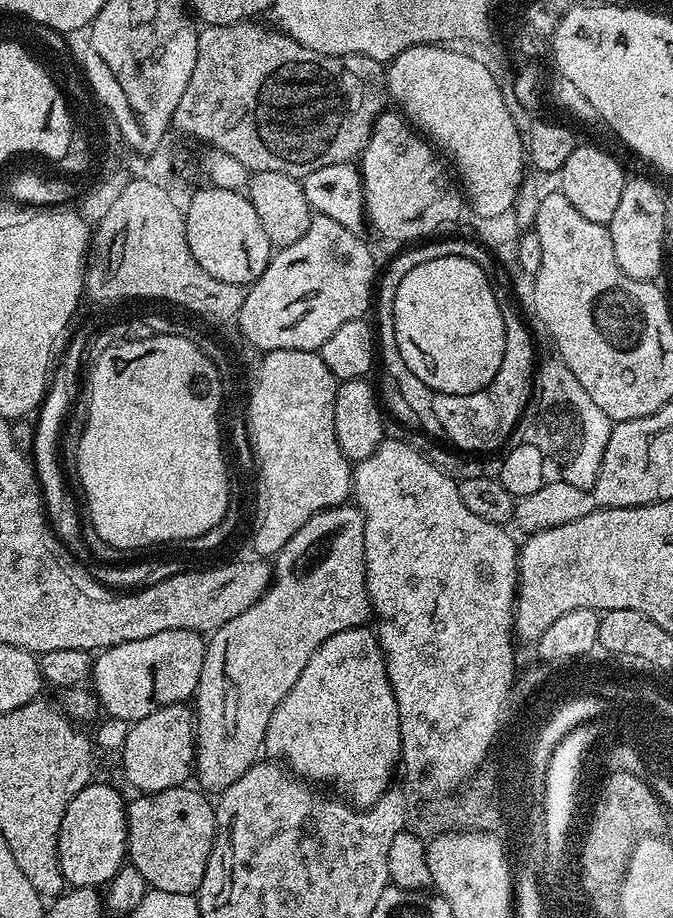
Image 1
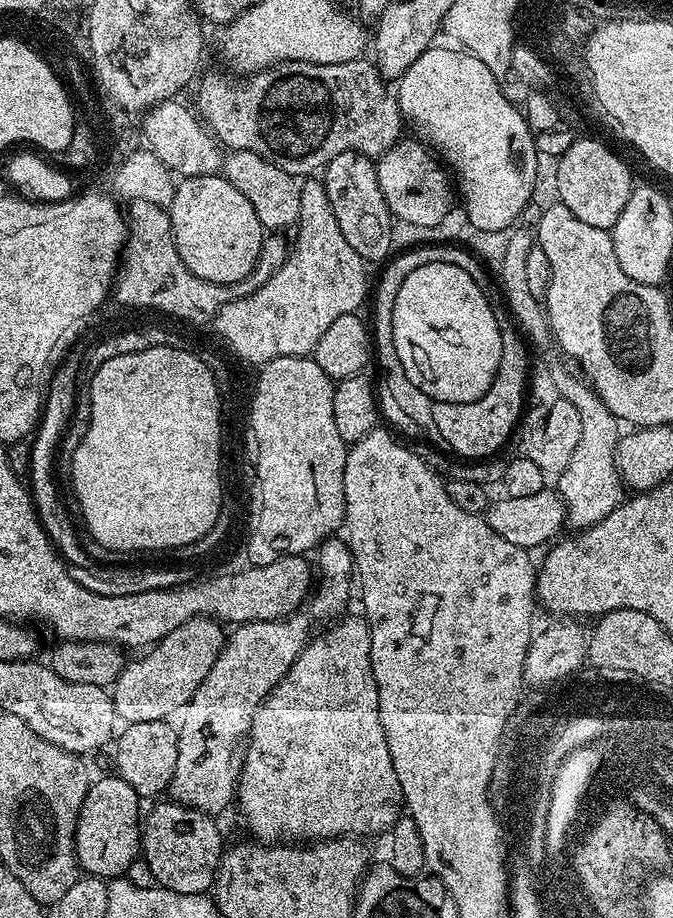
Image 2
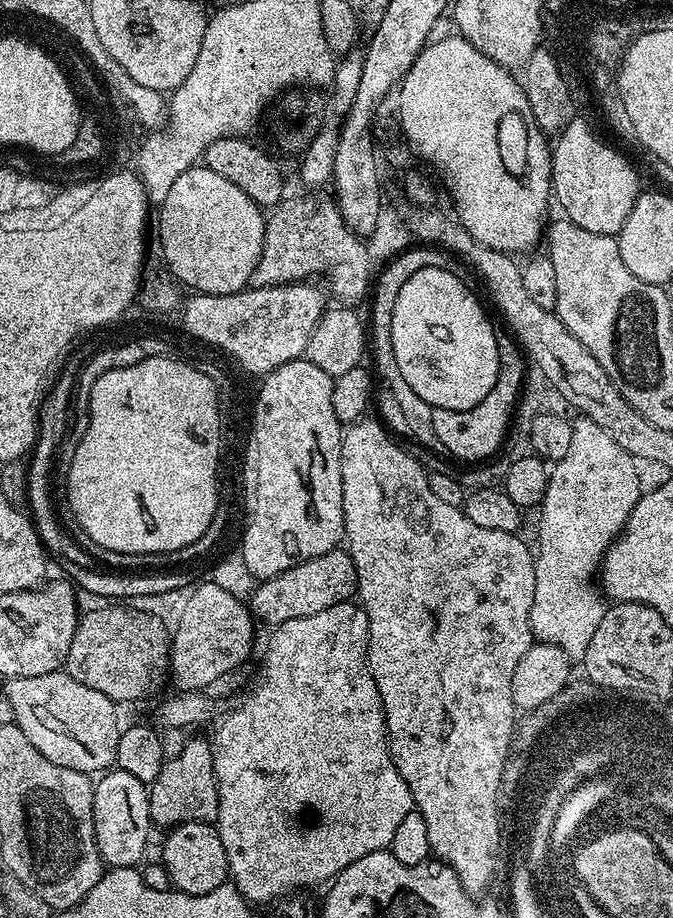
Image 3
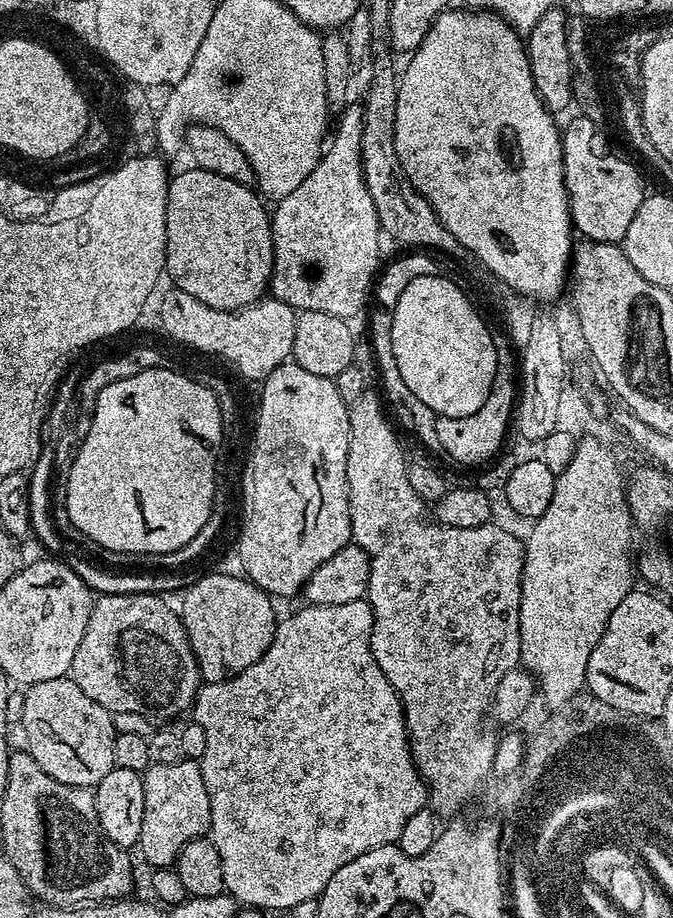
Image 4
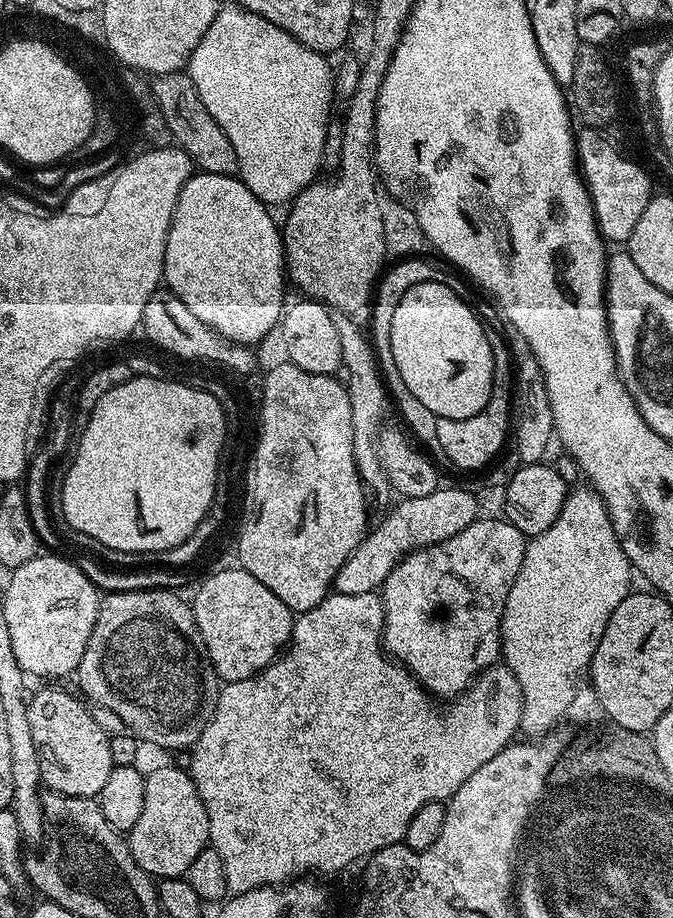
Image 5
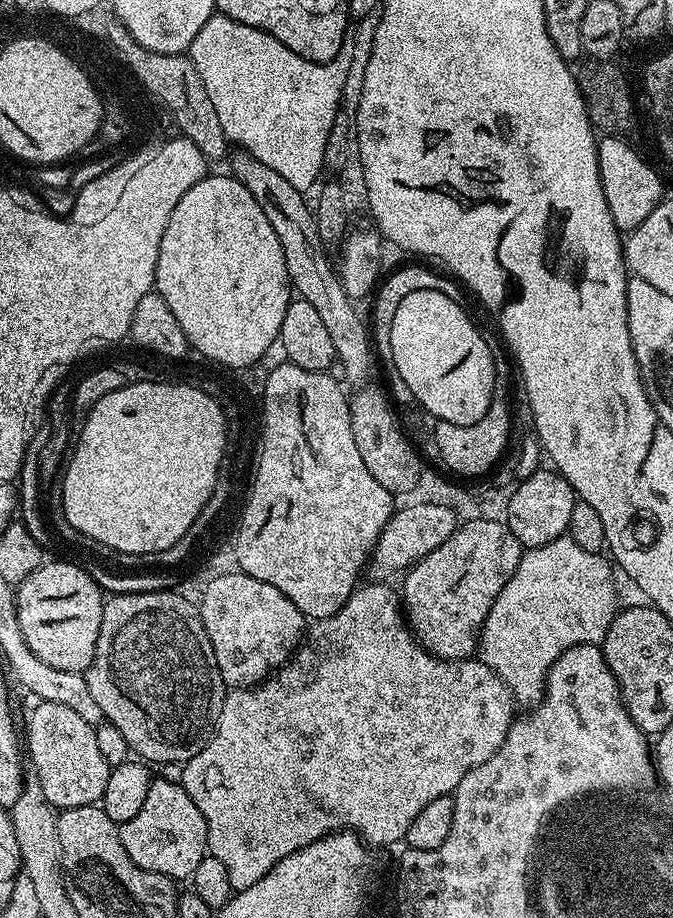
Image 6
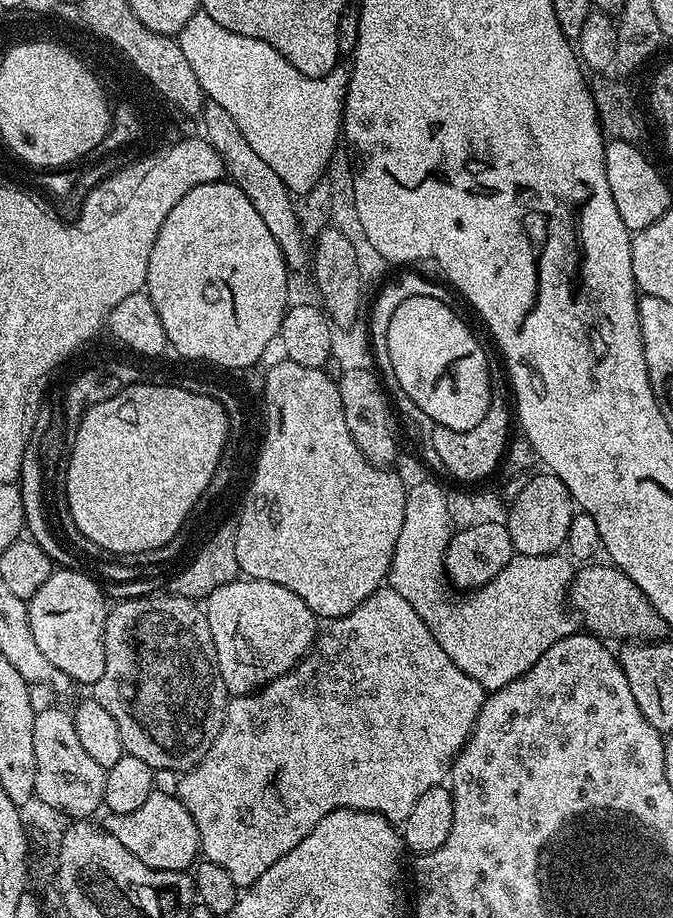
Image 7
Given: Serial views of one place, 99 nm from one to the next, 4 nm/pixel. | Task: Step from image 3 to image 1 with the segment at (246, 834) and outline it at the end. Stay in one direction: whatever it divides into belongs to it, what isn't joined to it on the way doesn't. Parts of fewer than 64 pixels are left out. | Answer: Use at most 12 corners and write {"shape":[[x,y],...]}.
{"shape":[[377,633],[326,638],[263,751],[361,810],[393,787]]}

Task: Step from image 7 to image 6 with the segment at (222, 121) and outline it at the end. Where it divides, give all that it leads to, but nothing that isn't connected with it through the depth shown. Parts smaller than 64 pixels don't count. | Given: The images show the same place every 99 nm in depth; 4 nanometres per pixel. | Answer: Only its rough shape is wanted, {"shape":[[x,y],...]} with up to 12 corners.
{"shape":[[249,152],[230,174],[282,242],[289,285],[310,302],[339,367],[367,381],[370,328],[328,265],[305,193]]}

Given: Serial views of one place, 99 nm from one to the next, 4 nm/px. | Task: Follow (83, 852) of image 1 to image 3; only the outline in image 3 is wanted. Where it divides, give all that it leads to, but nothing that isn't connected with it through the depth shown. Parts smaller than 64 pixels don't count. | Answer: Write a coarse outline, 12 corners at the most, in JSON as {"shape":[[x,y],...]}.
{"shape":[[109,770],[92,817],[108,868],[145,859],[149,785]]}

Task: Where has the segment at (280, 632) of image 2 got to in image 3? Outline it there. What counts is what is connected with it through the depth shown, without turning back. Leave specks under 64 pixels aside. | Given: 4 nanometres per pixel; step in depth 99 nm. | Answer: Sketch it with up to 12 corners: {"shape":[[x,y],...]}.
{"shape":[[207,739],[165,759],[148,790],[157,829],[218,818]]}

